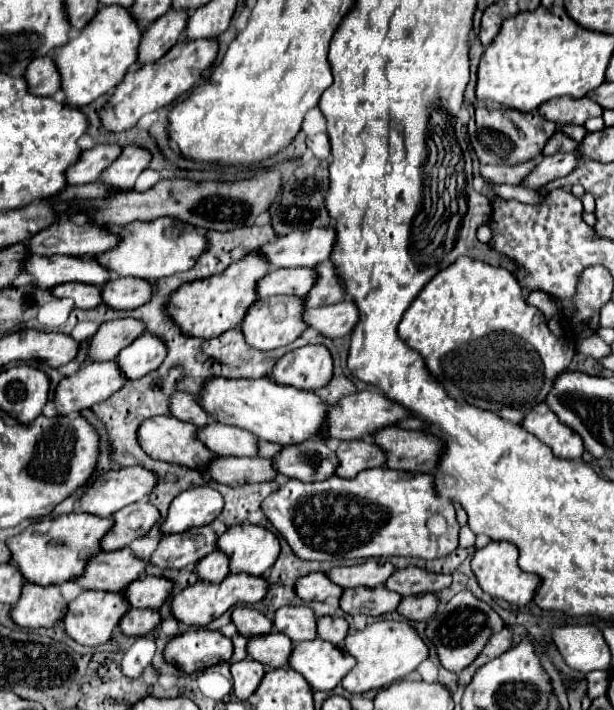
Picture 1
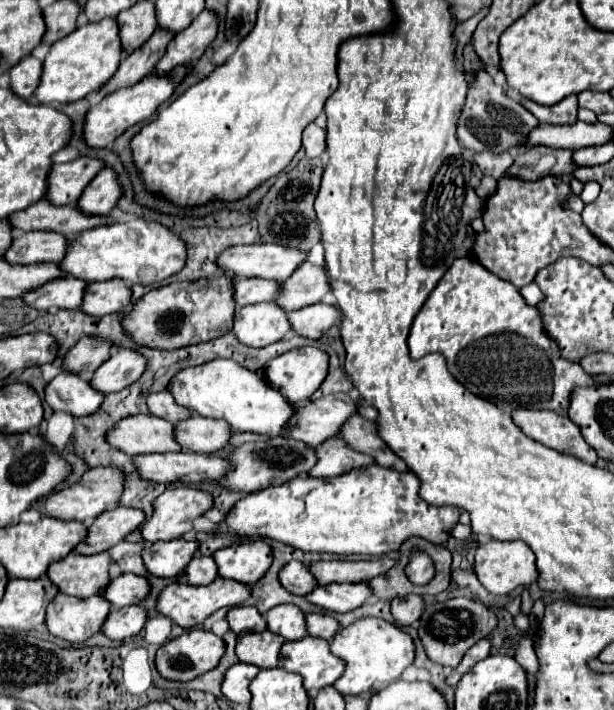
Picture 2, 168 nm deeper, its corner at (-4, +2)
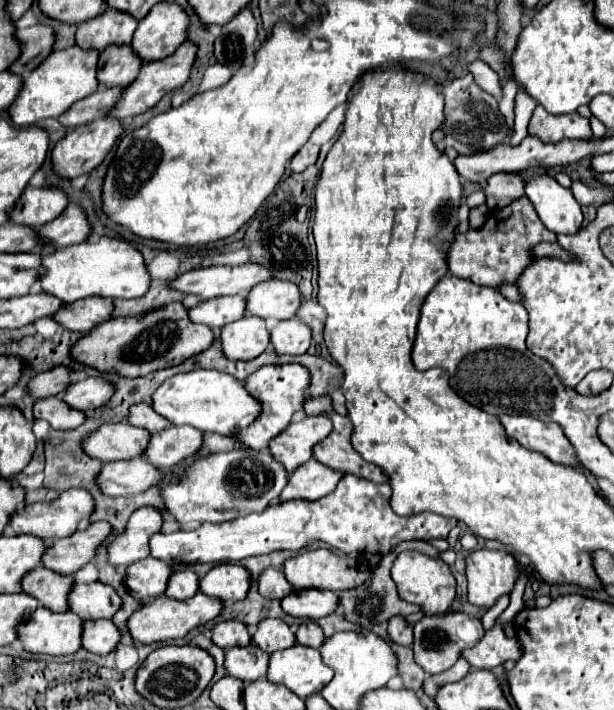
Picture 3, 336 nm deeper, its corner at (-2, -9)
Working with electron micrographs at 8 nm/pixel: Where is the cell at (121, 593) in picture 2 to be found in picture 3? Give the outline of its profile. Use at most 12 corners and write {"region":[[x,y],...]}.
{"region":[[101,581],[75,583],[71,611],[83,619],[111,619],[123,601]]}

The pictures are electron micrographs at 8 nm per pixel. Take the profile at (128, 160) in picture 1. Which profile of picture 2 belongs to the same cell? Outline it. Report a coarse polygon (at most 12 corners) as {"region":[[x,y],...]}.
{"region":[[103,168],[75,206],[87,216],[115,208],[121,188],[113,170]]}

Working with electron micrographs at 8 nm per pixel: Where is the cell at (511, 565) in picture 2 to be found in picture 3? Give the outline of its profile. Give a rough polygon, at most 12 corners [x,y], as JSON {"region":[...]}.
{"region":[[477,549],[467,593],[479,607],[509,595],[523,567],[515,555]]}

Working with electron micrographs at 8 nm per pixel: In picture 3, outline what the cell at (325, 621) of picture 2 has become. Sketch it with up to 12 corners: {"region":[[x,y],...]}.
{"region":[[315,621],[299,625],[297,643],[319,649],[325,643],[323,629]]}

